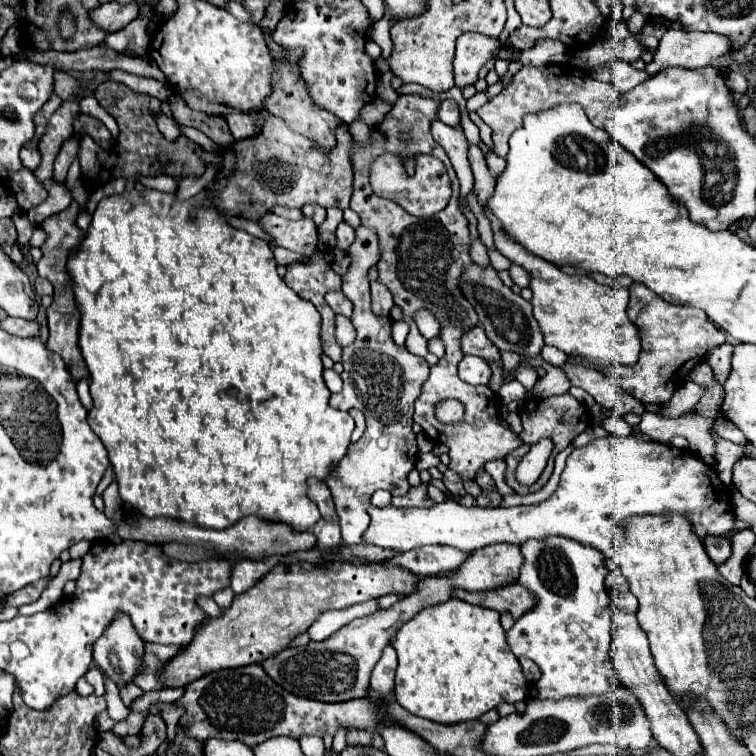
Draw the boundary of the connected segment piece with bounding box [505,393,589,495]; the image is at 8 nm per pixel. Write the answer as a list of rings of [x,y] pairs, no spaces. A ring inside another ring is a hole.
[[[569,393],[559,395],[559,397],[545,397],[545,399],[525,397],[523,403],[521,403],[521,409],[519,409],[519,417],[521,417],[521,425],[523,425],[523,431],[519,433],[519,437],[521,437],[523,445],[517,447],[515,451],[511,451],[511,453],[505,457],[505,463],[507,463],[505,483],[507,483],[517,495],[527,495],[527,493],[535,493],[535,491],[539,491],[539,489],[549,481],[549,477],[551,477],[551,473],[553,473],[553,459],[555,459],[555,455],[557,455],[559,451],[563,451],[563,449],[565,449],[565,447],[567,447],[567,445],[569,445],[579,433],[583,433],[583,431],[587,429],[587,425],[589,425],[589,417],[587,417],[587,413],[585,413],[585,407],[583,407],[577,399],[573,399]],[[541,437],[549,437],[549,439],[553,439],[553,443],[555,443],[555,449],[553,449],[553,451],[555,451],[555,453],[549,457],[549,465],[547,465],[547,469],[543,471],[543,475],[539,477],[537,485],[531,485],[531,487],[517,485],[517,481],[513,481],[513,469],[517,467],[519,457],[523,457],[523,455],[527,453],[529,445],[537,443]]]

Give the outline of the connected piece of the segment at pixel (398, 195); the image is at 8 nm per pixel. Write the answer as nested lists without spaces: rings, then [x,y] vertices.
[[[383,153],[371,163],[369,181],[371,181],[373,193],[377,193],[385,199],[393,199],[407,213],[421,215],[421,217],[431,217],[431,215],[439,213],[441,209],[447,207],[449,197],[451,197],[451,185],[449,185],[449,175],[447,175],[445,165],[437,157],[429,157],[429,155],[419,155],[415,175],[407,175],[401,165],[401,159],[397,155]]]

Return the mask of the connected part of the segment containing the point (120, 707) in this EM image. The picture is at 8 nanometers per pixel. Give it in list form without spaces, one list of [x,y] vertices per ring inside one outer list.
[[[105,677],[105,681],[107,681],[107,695],[105,695],[107,713],[109,713],[109,717],[111,717],[115,723],[125,721],[127,715],[129,715],[129,709],[127,709],[127,707],[123,705],[123,701],[119,699],[119,689],[113,685],[113,681],[109,681],[107,677]]]

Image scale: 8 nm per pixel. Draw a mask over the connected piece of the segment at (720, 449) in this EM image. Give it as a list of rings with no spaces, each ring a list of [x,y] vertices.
[[[713,437],[713,439],[717,443],[717,473],[719,473],[719,479],[729,487],[731,467],[735,465],[737,459],[741,459],[745,455],[745,445],[721,441],[719,437]]]

